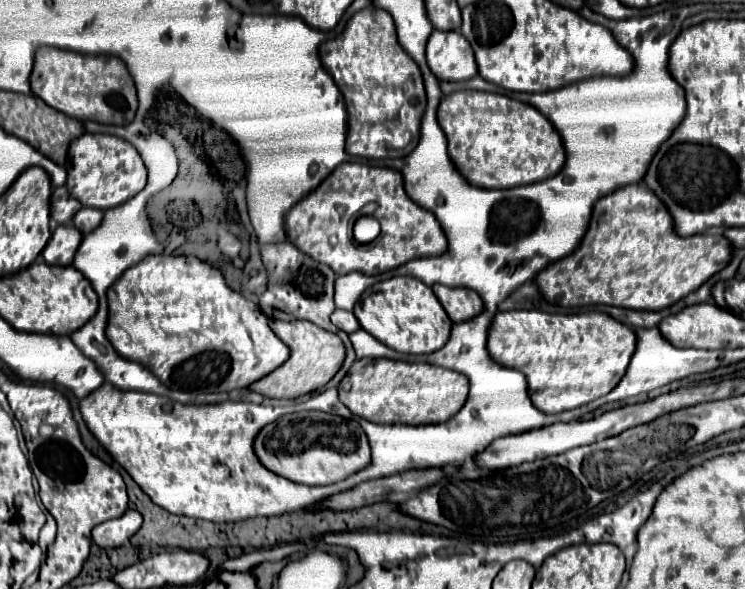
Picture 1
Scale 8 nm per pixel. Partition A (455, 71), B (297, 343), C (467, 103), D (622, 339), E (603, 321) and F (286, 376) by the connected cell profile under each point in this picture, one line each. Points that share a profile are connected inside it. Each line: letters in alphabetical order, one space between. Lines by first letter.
A
B F
C
D E

